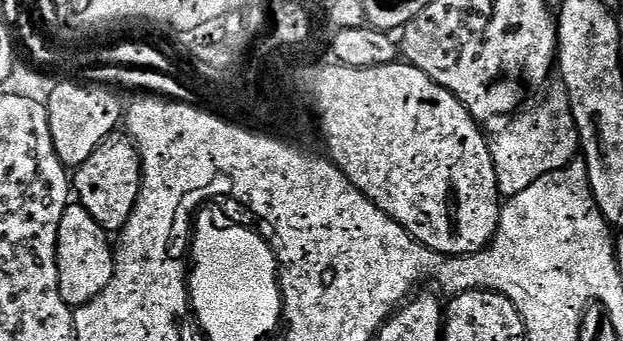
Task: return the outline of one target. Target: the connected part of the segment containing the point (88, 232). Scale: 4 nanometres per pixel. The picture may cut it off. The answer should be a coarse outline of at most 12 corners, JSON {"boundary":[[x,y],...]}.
{"boundary":[[78,203],[64,208],[57,281],[69,307],[112,278],[109,234]]}

